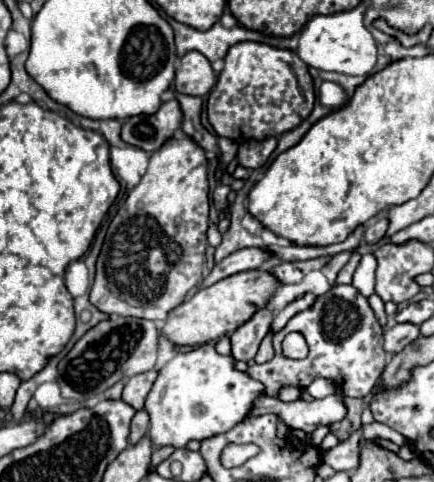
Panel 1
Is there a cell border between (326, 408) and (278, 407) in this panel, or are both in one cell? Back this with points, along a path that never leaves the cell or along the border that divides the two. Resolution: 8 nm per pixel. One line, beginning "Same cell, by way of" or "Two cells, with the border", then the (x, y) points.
Same cell, by way of (302, 413)

